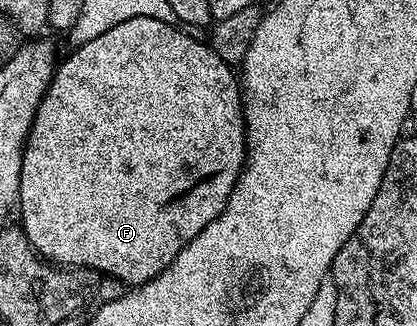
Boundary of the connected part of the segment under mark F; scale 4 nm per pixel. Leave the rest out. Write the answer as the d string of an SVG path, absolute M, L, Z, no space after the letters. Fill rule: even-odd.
M136 16L108 29L94 40L71 49L66 59L57 63L54 79L46 90L26 148L22 152L22 171L18 189L17 209L22 210L20 225L28 236L32 248L47 262L56 266L84 266L97 270L99 275L111 274L127 287L143 286L148 280L160 276L172 260L190 243L228 204L232 188L246 164L246 117L242 115L242 92L235 71L205 41L194 39L185 29L148 16Z

